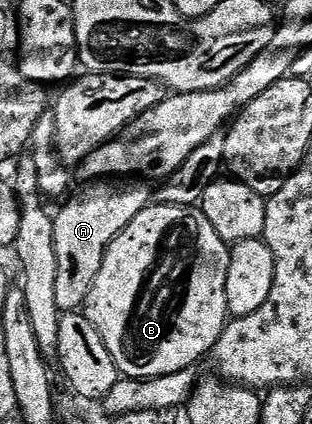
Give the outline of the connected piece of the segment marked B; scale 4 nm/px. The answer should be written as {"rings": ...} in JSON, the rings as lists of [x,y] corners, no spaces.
{"rings":[[[155,202],[146,207],[108,245],[100,273],[92,281],[84,313],[104,337],[112,361],[125,378],[145,381],[168,373],[189,371],[209,356],[228,322],[228,261],[230,247],[212,229],[197,206]]]}

